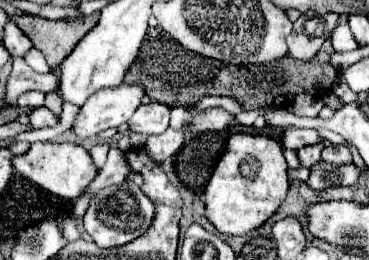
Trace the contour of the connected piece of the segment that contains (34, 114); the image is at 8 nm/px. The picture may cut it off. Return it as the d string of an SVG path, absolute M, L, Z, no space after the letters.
M42 106L42 108L34 108L30 112L30 124L34 128L44 128L44 126L56 126L58 120L46 106Z

